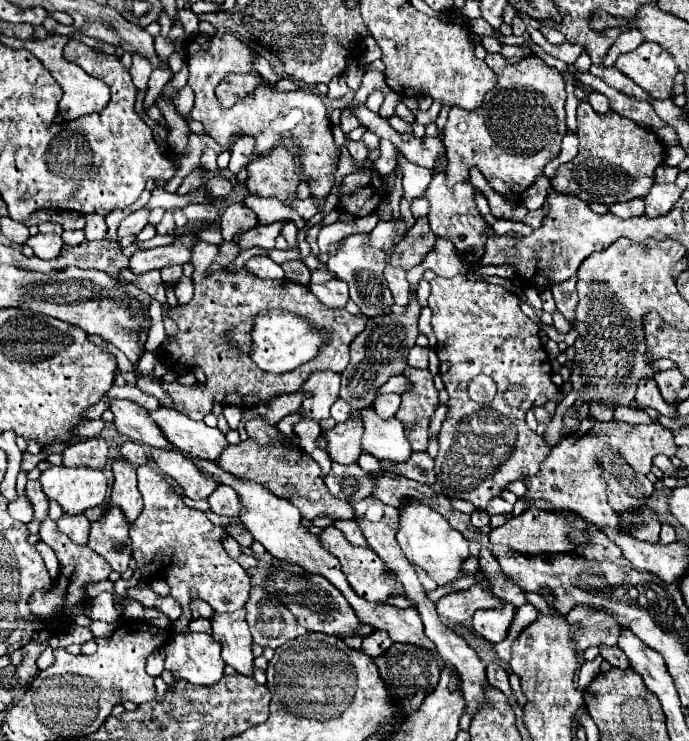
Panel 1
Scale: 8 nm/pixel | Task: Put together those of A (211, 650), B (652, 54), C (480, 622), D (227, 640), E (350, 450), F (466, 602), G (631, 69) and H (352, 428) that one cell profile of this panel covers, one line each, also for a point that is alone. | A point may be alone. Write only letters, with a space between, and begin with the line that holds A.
A
B G
C
D
E H
F

